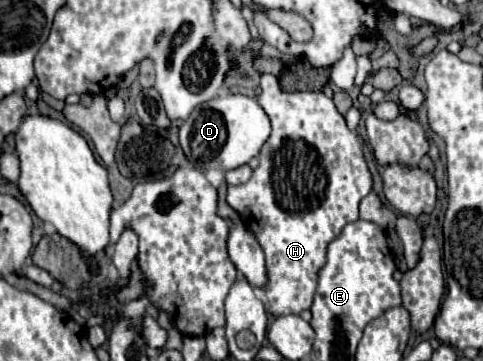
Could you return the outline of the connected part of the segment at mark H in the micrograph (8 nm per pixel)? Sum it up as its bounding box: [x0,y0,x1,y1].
[227,73,373,315]

